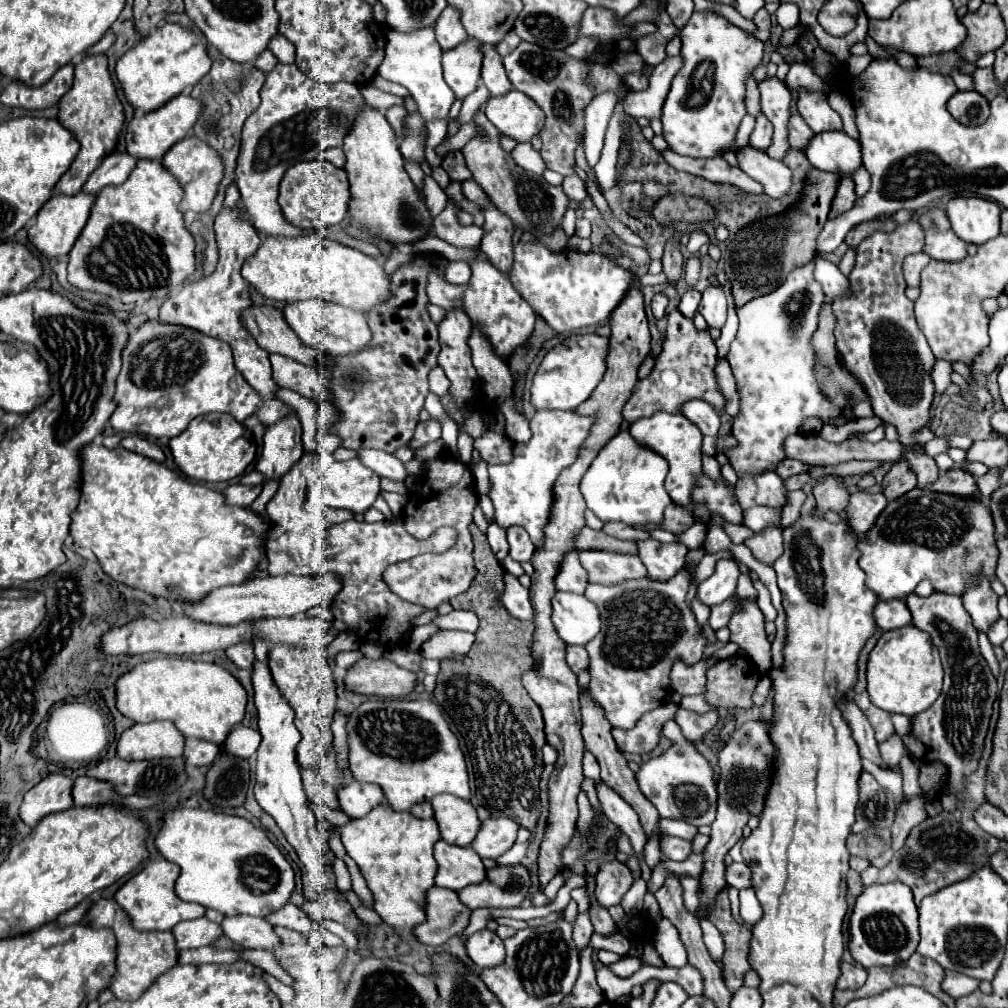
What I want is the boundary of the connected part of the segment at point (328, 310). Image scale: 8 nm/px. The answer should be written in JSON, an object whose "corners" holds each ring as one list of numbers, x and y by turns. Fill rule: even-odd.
{"corners":[[322,299,290,303,284,309,284,317,304,345,316,347,318,351,324,351,334,357,344,357,352,351,362,351,372,339,372,331,368,331,368,321,364,313,352,311,348,307,338,307,336,303,324,303]]}

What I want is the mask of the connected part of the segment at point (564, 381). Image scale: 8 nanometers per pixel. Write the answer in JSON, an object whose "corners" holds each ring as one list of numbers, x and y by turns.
{"corners":[[596,333,570,335,568,341,562,341,556,347,552,347,544,355,544,359,532,379,532,387,530,387,532,407,536,411,540,411,540,409,574,411,580,403,584,403,592,395,592,391,600,383,604,369,606,369,606,365,604,365,606,351,608,351,608,339,600,337]]}

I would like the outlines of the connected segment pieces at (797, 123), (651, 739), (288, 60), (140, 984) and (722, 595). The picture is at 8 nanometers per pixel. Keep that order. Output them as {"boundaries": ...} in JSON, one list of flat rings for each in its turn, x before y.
{"boundaries":[[[790,115,790,123,788,123,788,143,790,143,790,147,802,151,812,135,814,135,812,129,804,123,804,119,800,115]],[[666,703,660,709,646,713,634,729,612,729,612,737,620,751,626,753,648,753,658,745,660,729,668,719,676,717,676,705]],[[276,35,272,41,270,41,270,51,276,55,276,59,280,61,280,63,284,63,284,65,292,65,294,61,296,61,296,53,294,53,294,47,292,47,292,43,288,41,288,39,284,39,282,35]],[[98,899,92,903,88,911,88,921,92,927,110,927,118,939,118,959,116,959,116,975,112,979,112,993,120,1001,136,1001,160,975,170,971,178,963,178,947,176,939,170,931,140,931,132,925,132,919,126,911,112,899]],[[730,557,730,559,720,559,716,563,714,573,700,583,698,587,698,597,702,603,706,603,708,607,722,603,724,599,728,599,730,595,734,595,736,591,736,583,740,577,740,569,738,569,738,559]]]}

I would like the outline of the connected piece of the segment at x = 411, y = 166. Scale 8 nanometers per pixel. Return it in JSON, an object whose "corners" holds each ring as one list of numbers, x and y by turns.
{"corners":[[407,161,405,163,405,170,407,171,416,187,418,187,420,192,423,193,423,179,425,173,421,169,421,166,416,162]]}

